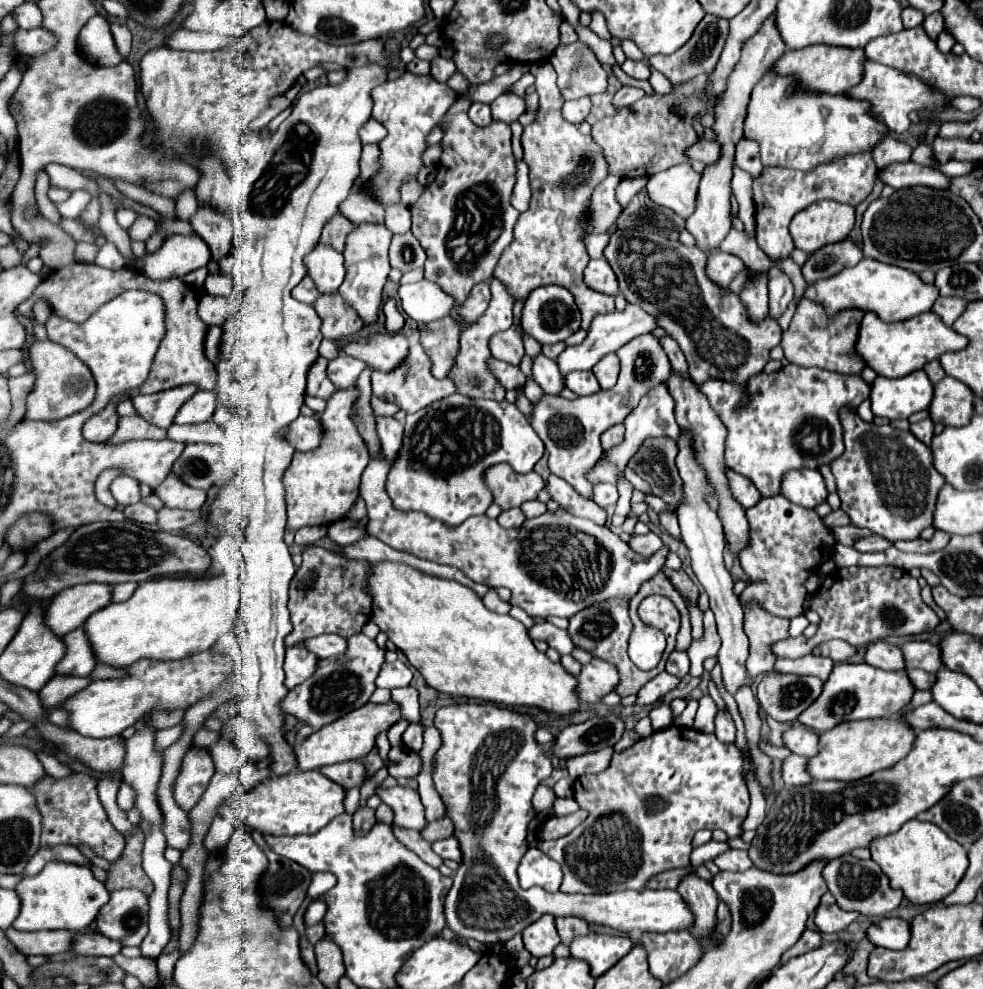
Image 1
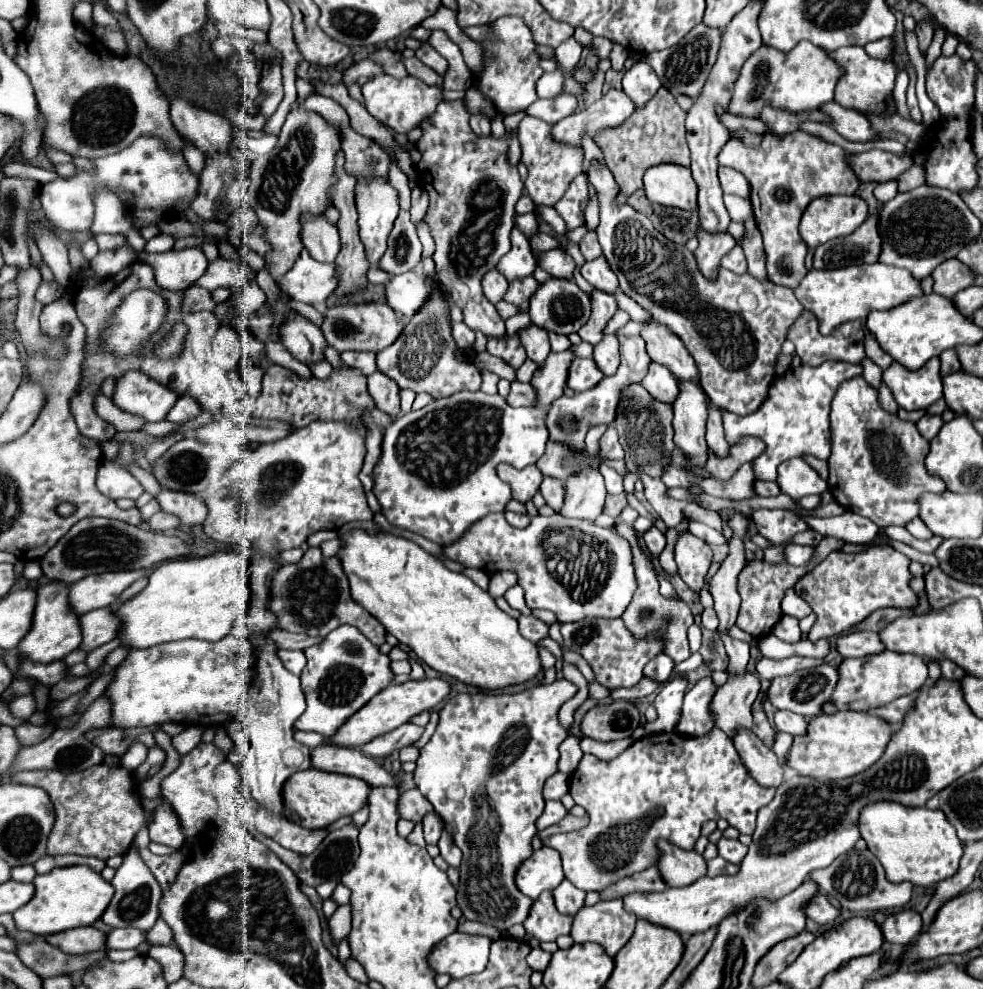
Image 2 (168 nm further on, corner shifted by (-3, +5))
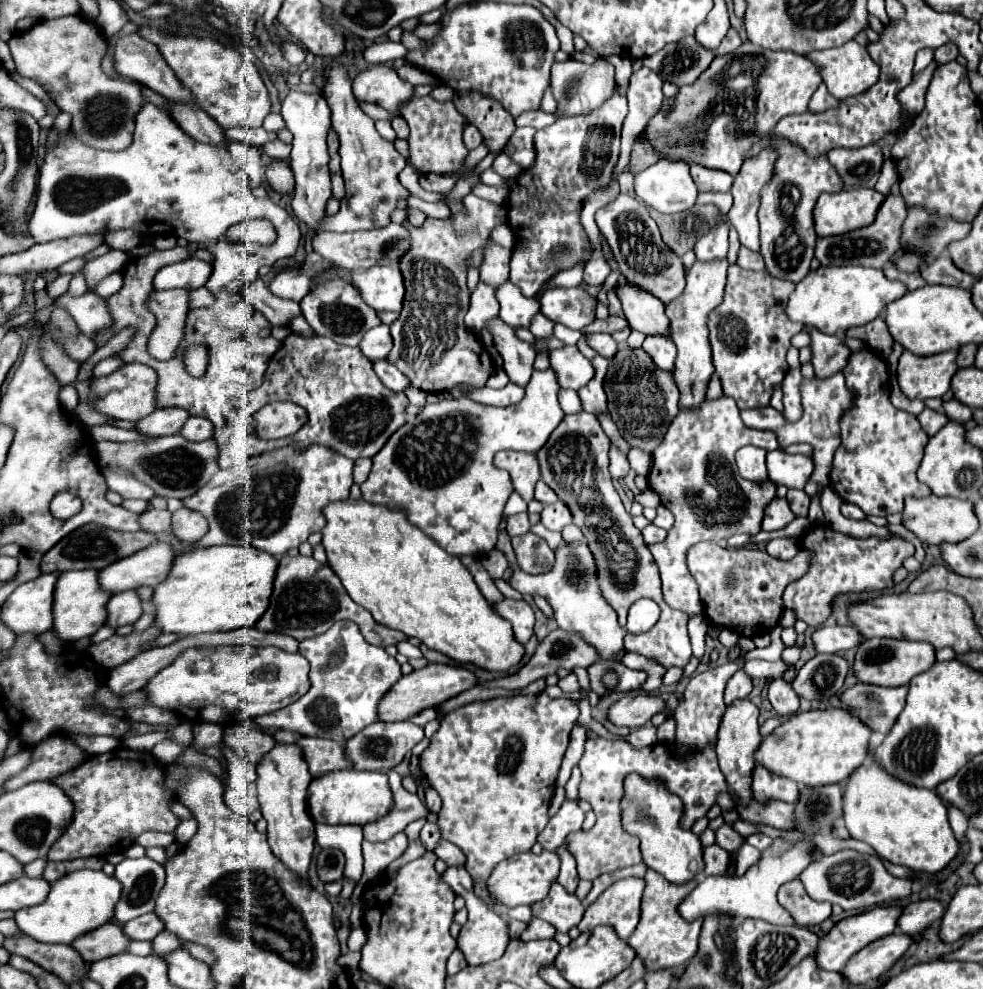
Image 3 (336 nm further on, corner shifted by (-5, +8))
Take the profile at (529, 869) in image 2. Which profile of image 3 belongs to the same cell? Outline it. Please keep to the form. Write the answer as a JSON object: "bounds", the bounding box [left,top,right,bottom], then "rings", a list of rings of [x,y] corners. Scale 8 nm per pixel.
{"bounds":[488,851,560,907],"rings":[[[532,851],[518,853],[496,865],[496,869],[488,879],[488,891],[492,899],[500,905],[508,907],[532,905],[548,895],[550,885],[558,879],[558,871],[560,871],[560,855],[556,851],[542,851],[540,855],[534,855]]]}

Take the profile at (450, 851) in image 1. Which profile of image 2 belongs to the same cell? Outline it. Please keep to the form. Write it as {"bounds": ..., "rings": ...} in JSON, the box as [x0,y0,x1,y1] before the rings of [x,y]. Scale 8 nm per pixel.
{"bounds":[422,812,443,844],"rings":[[[428,812],[422,820],[422,826],[424,826],[424,838],[426,838],[426,844],[436,844],[440,840],[443,829],[443,821],[437,812]]]}

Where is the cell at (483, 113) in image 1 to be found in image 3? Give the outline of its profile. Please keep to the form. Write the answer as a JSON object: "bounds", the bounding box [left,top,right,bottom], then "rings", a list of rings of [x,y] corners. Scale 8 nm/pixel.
{"bounds":[464,123,484,149],"rings":[[[468,123],[466,129],[464,129],[464,145],[466,145],[468,149],[476,149],[482,141],[484,141],[484,139],[482,139],[480,131],[478,131],[474,125]]]}

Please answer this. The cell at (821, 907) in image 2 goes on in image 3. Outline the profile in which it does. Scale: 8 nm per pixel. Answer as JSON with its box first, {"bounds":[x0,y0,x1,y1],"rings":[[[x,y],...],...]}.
{"bounds":[778,881,832,927],"rings":[[[800,881],[786,883],[780,889],[778,899],[780,899],[780,905],[794,917],[794,921],[798,925],[806,925],[806,927],[820,925],[832,913],[832,905],[826,903],[826,901],[820,903],[820,901],[810,899]]]}

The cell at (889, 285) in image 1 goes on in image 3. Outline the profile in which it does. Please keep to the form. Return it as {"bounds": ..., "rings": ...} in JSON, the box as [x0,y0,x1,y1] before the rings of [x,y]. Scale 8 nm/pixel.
{"bounds":[788,267,906,335],"rings":[[[820,267],[810,271],[794,289],[788,301],[788,317],[804,325],[814,325],[826,335],[842,333],[850,327],[858,327],[874,321],[884,313],[884,307],[906,293],[906,285],[900,281],[890,281],[882,269],[870,267]]]}

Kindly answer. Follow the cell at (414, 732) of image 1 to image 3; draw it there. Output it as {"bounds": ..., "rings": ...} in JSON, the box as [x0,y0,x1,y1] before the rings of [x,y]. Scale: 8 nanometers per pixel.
{"bounds":[346,721,424,771],"rings":[[[400,721],[400,723],[372,723],[364,727],[356,737],[346,741],[346,755],[354,761],[354,769],[366,769],[366,771],[388,771],[394,765],[398,765],[404,755],[424,739],[424,729],[414,725],[412,721]]]}

